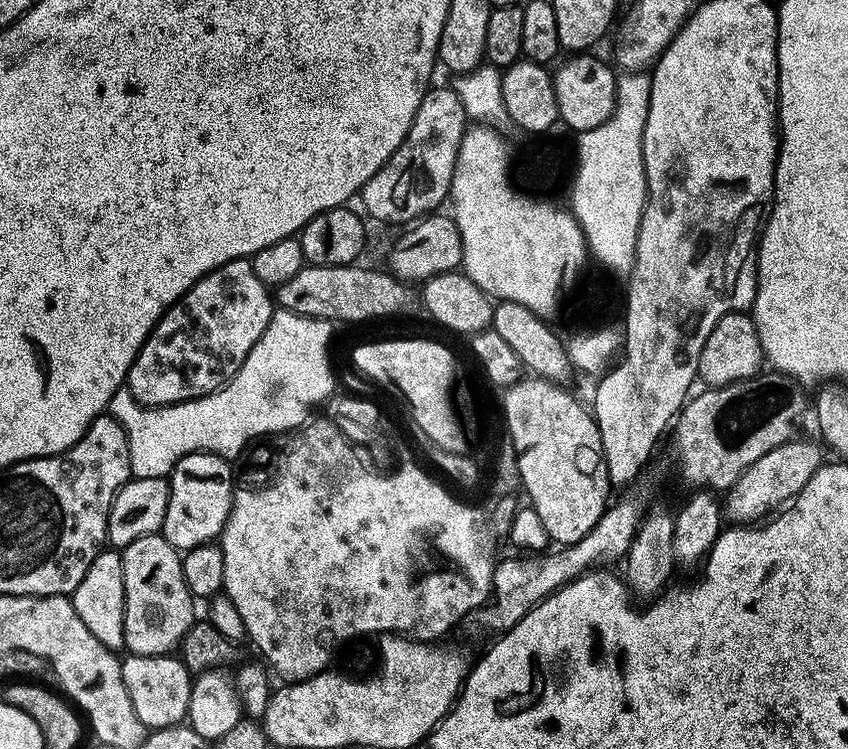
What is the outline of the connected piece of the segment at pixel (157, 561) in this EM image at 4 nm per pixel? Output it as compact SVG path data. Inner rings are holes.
M162 534L138 538L120 552L122 582L126 582L124 648L134 656L175 653L194 623L194 597L188 588L181 553Z

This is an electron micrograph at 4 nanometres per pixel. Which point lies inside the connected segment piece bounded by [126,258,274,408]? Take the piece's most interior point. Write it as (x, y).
(195, 349)

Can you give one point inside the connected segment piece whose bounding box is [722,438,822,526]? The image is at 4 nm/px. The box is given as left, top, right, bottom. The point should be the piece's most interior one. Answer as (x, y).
(775, 480)

